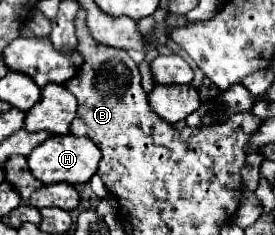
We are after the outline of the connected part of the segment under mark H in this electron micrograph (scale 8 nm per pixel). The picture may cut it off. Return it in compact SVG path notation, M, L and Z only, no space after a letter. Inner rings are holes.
M71 134L65 136L51 136L47 138L33 154L29 154L29 170L31 174L41 180L43 184L55 184L55 182L69 182L69 184L85 184L91 180L91 176L97 172L97 164L101 160L101 150L89 142L89 138L77 138Z

